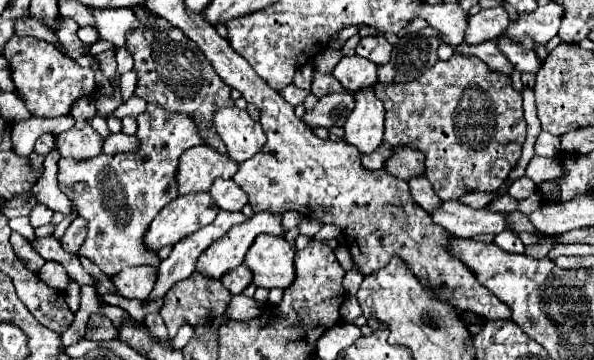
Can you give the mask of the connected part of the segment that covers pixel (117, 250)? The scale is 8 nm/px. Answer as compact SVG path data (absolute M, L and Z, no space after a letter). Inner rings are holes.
M147 104L147 110L137 118L137 124L137 138L141 140L141 146L135 154L101 154L87 162L67 158L59 160L59 188L73 198L79 216L89 222L89 234L81 246L81 256L95 262L109 276L115 276L123 266L159 266L161 260L157 256L143 252L143 232L147 232L157 212L177 198L175 168L183 150L203 144L189 116L167 112L155 104ZM73 182L85 182L87 190L73 194Z

